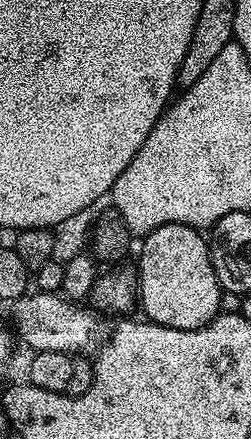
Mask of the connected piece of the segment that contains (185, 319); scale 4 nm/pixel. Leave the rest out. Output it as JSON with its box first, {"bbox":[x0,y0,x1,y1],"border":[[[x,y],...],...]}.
{"bbox":[139,223,223,329],"border":[[[172,223],[159,225],[152,233],[144,236],[145,248],[141,251],[141,267],[139,266],[139,307],[145,310],[142,312],[149,322],[175,329],[199,329],[210,323],[222,310],[223,292],[215,277],[206,236],[201,235],[204,234],[198,228]]]}

